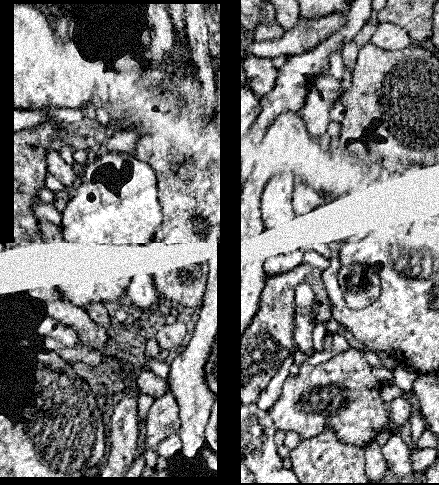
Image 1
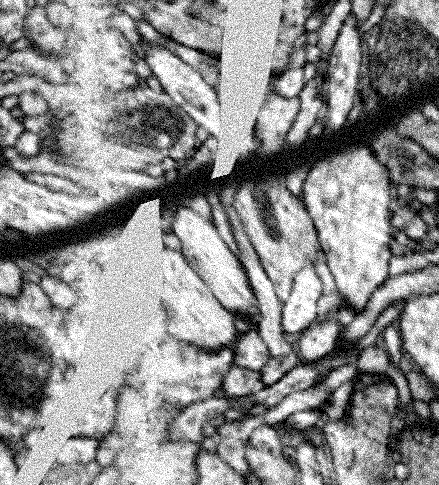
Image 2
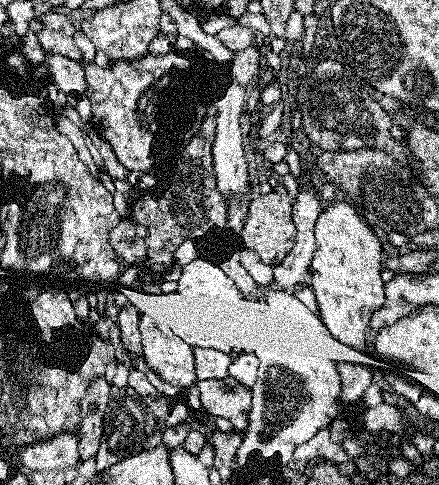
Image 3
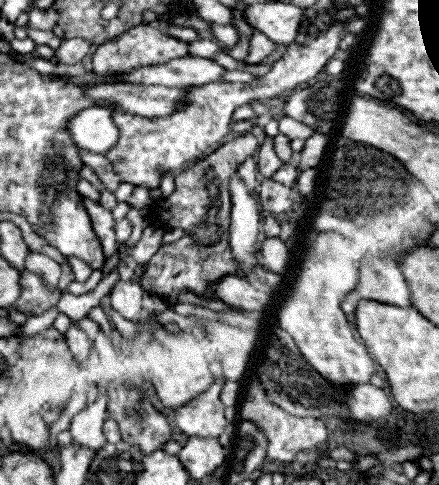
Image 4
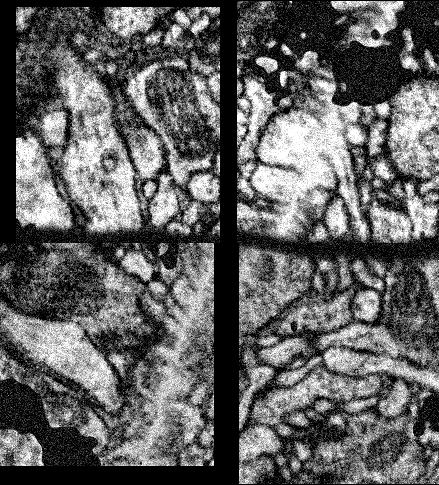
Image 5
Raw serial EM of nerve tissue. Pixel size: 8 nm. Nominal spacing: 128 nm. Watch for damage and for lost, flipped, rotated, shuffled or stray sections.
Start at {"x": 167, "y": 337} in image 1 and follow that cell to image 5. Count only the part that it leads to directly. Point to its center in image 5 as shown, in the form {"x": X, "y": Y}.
{"x": 156, "y": 288}

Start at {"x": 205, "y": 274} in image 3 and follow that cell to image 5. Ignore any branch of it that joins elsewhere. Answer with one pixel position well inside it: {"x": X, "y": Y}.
{"x": 204, "y": 186}

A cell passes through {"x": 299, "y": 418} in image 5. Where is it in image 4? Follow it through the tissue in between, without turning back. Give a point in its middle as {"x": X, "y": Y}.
{"x": 228, "y": 35}

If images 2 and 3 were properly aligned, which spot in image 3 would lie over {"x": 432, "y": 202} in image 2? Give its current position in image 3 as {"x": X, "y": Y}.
{"x": 428, "y": 245}

